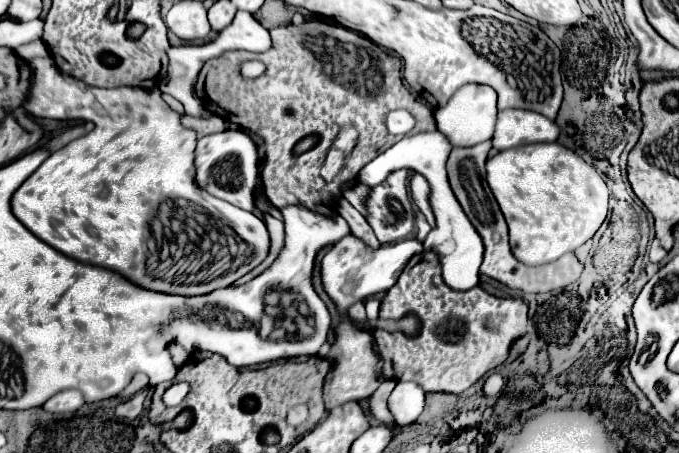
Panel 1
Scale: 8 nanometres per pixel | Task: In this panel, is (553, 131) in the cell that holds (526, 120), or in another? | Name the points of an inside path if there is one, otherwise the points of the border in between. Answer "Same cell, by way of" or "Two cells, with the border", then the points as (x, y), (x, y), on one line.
Same cell, by way of (538, 136)

